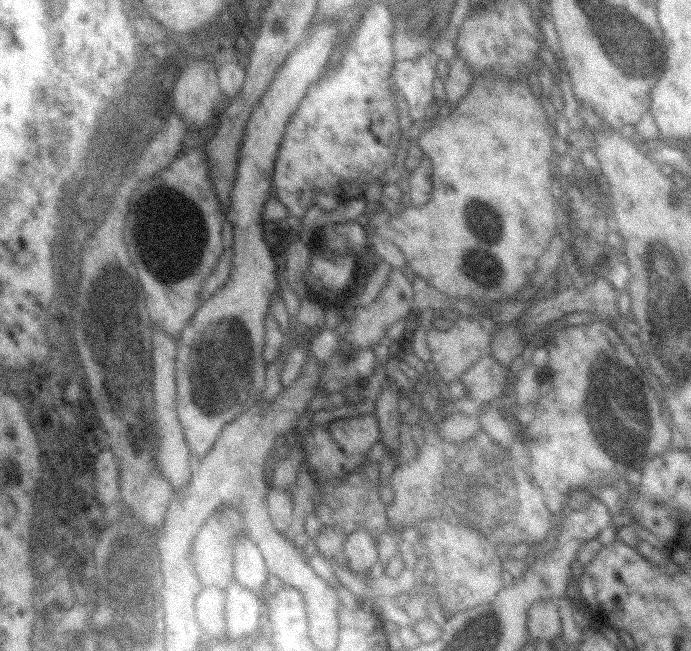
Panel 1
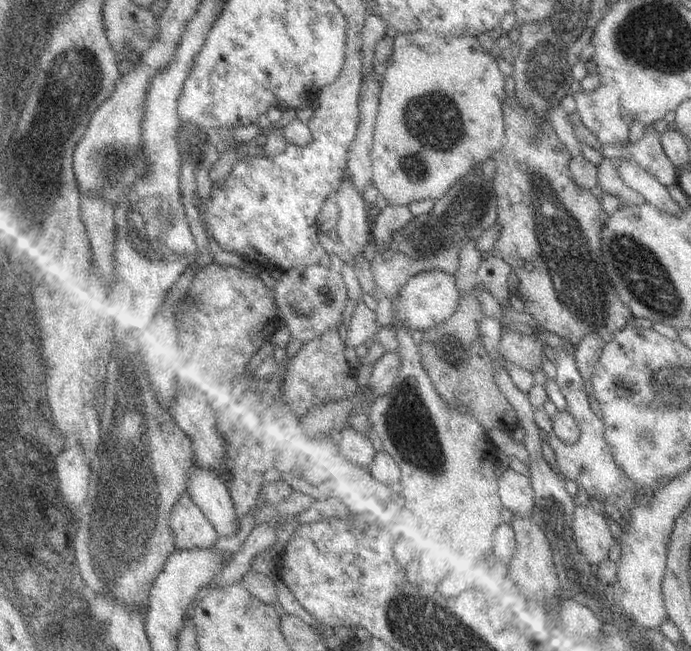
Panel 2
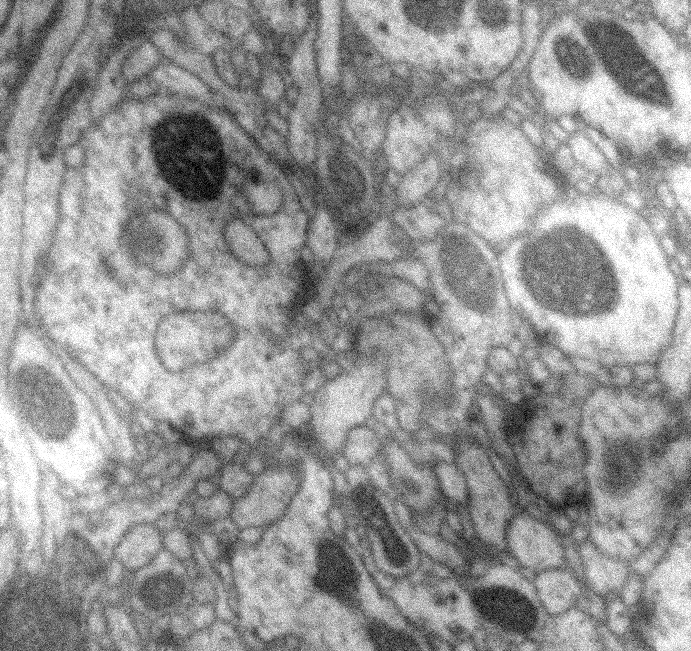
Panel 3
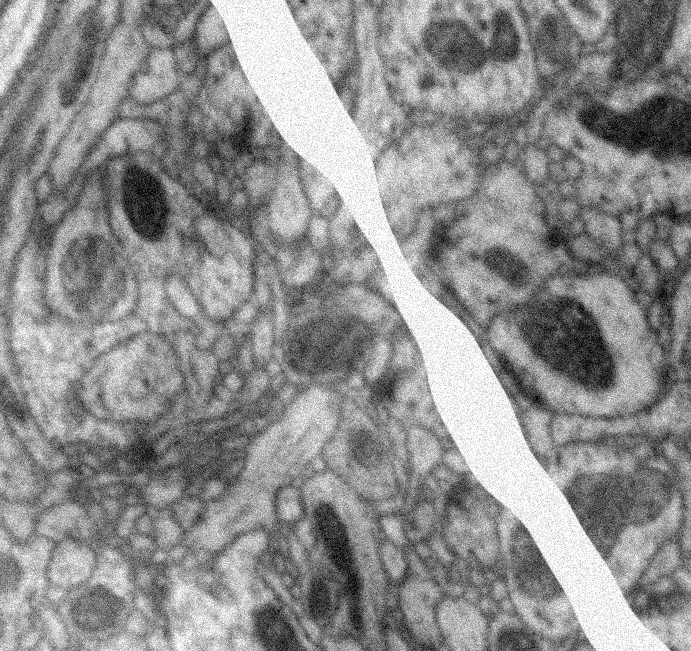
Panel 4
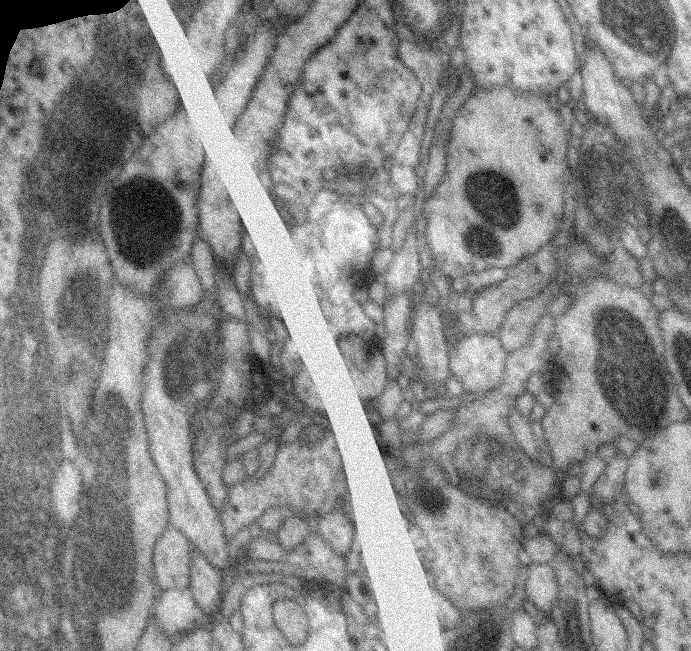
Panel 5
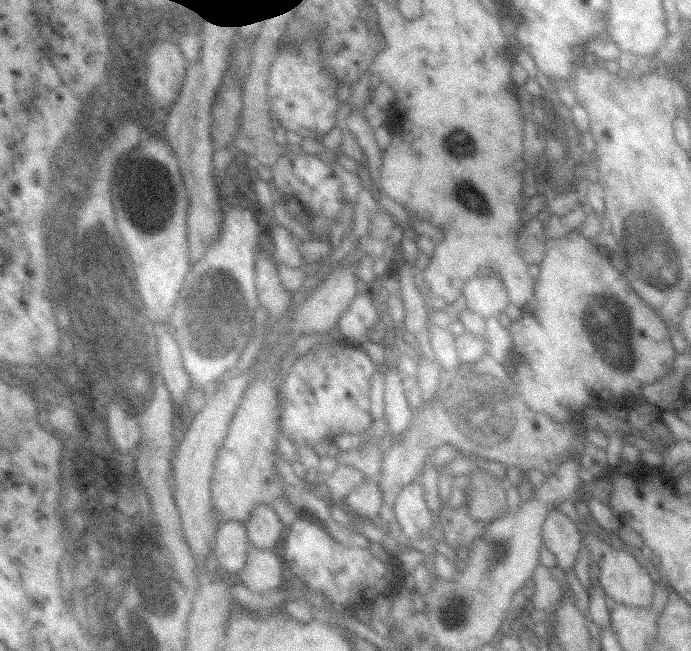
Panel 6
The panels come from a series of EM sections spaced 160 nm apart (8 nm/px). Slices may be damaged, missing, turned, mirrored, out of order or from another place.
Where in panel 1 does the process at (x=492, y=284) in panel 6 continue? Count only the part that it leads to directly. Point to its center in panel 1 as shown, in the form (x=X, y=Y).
(x=486, y=381)

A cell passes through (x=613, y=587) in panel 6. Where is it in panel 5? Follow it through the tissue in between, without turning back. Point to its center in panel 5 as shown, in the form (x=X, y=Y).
(x=610, y=637)

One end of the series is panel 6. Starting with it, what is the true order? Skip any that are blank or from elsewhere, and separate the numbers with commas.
6, 1, 5, 2, 4, 3

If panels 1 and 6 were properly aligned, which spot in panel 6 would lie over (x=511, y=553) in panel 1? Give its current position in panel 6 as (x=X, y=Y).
(x=514, y=468)

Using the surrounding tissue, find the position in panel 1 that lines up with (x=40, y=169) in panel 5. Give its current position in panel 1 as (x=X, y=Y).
(x=52, y=175)

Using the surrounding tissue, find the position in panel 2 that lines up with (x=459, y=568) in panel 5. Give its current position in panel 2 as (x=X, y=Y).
(x=438, y=500)

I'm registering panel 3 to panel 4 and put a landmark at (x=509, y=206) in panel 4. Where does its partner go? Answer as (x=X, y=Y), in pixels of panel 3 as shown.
(x=523, y=154)

